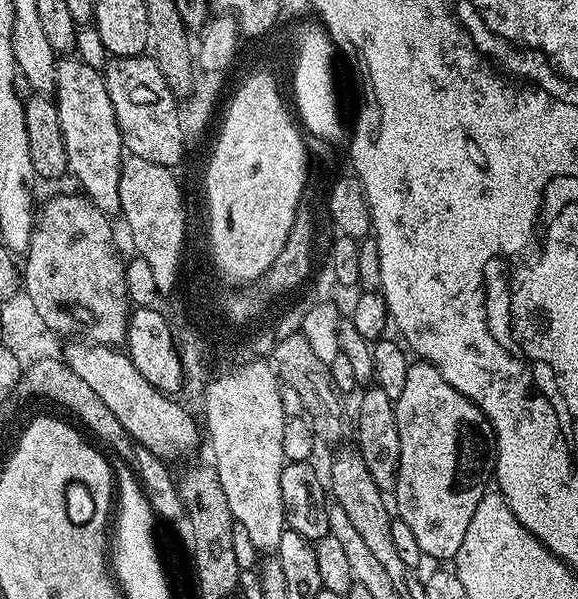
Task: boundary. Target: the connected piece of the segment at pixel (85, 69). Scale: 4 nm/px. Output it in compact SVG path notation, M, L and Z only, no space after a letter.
M63 57L56 62L55 90L53 98L61 117L61 129L65 137L68 172L80 183L82 194L102 211L119 211L119 182L123 172L125 148L123 138L113 113L113 101L109 101L109 89L105 89L103 72L85 65L77 57Z

